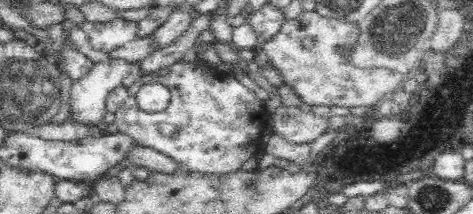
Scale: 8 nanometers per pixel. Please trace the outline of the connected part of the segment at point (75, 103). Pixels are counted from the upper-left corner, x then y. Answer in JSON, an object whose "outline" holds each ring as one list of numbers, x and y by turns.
{"outline":[[109,59,93,63,90,71,87,71,79,80,73,81,70,88,71,119,69,121,96,126,107,113,106,98,108,94,121,87,123,79,131,70,131,65,132,63,125,59]]}

